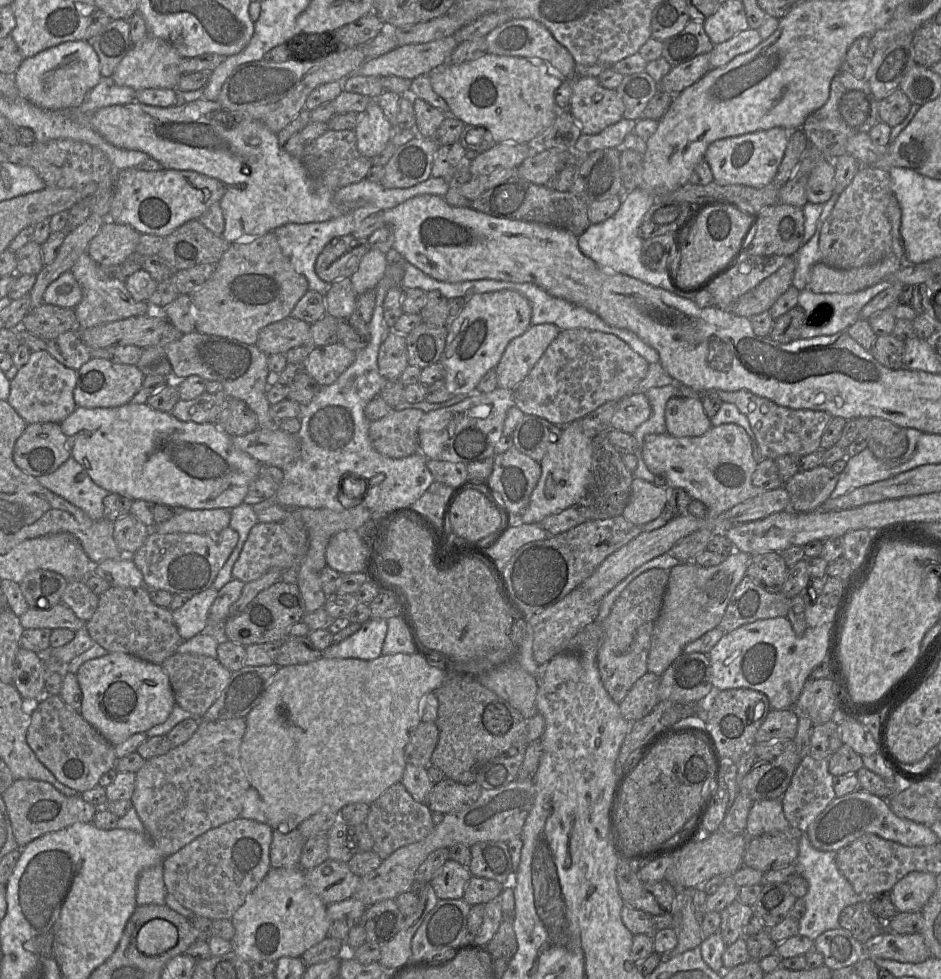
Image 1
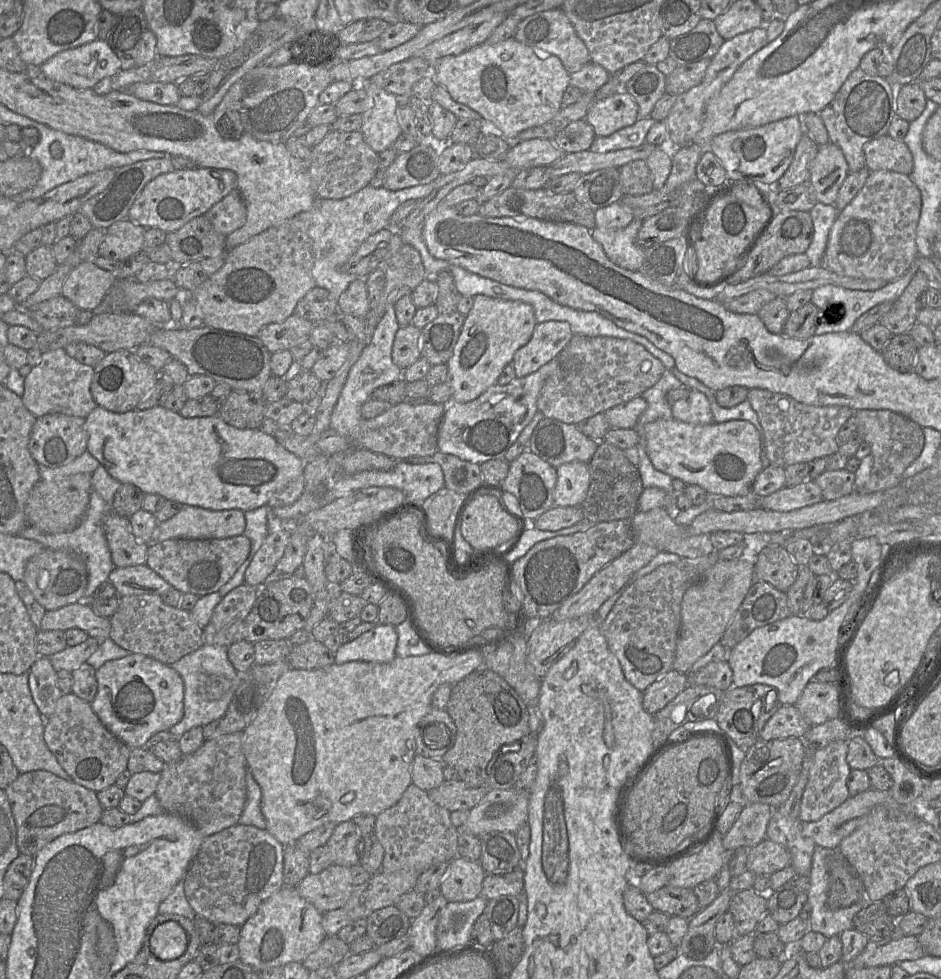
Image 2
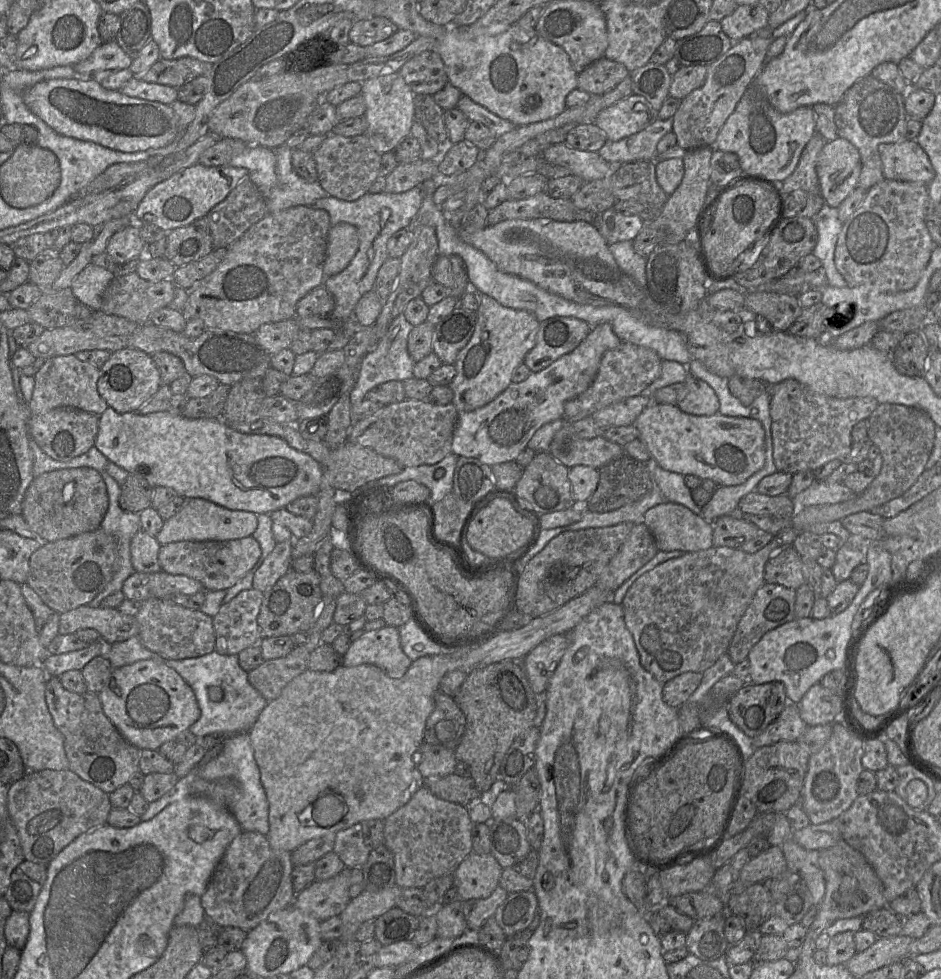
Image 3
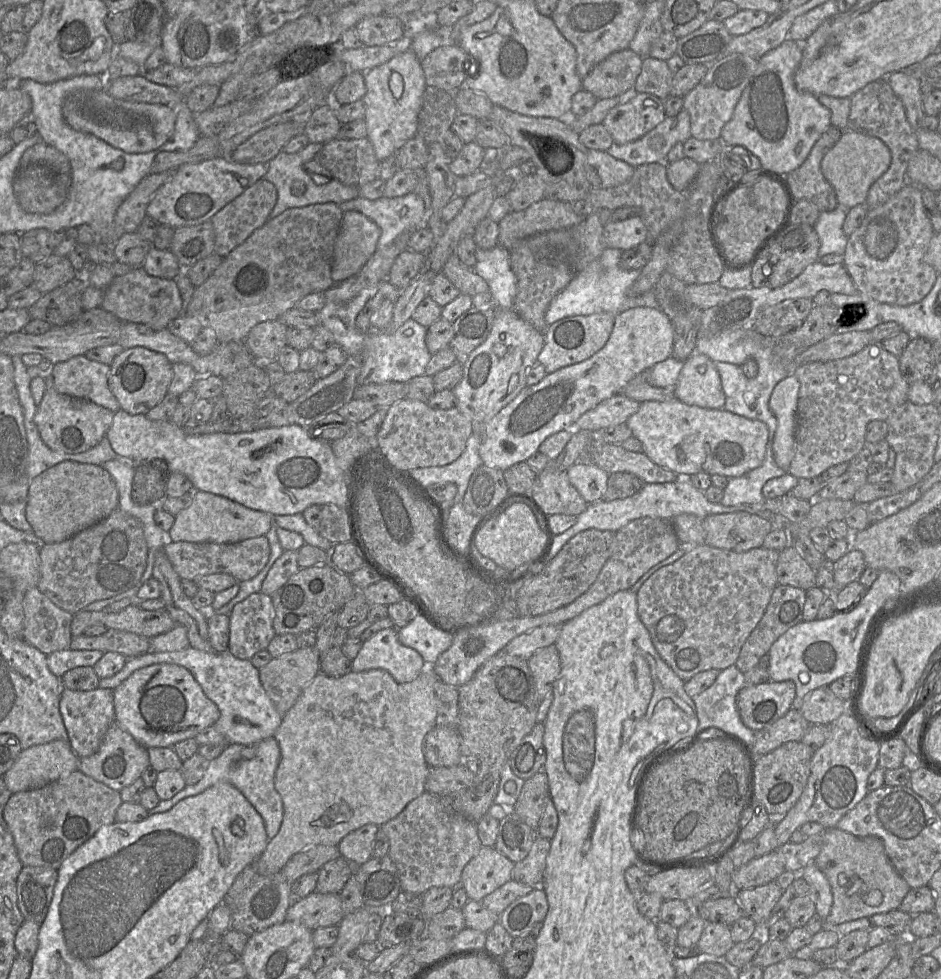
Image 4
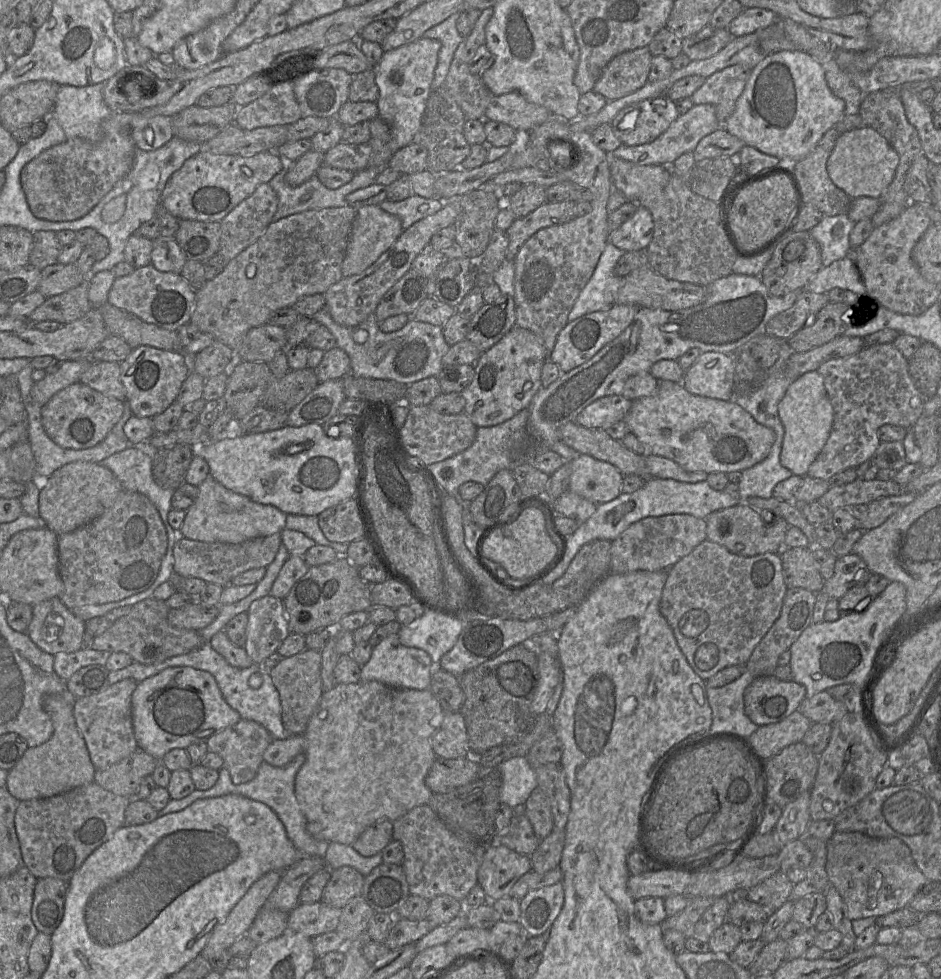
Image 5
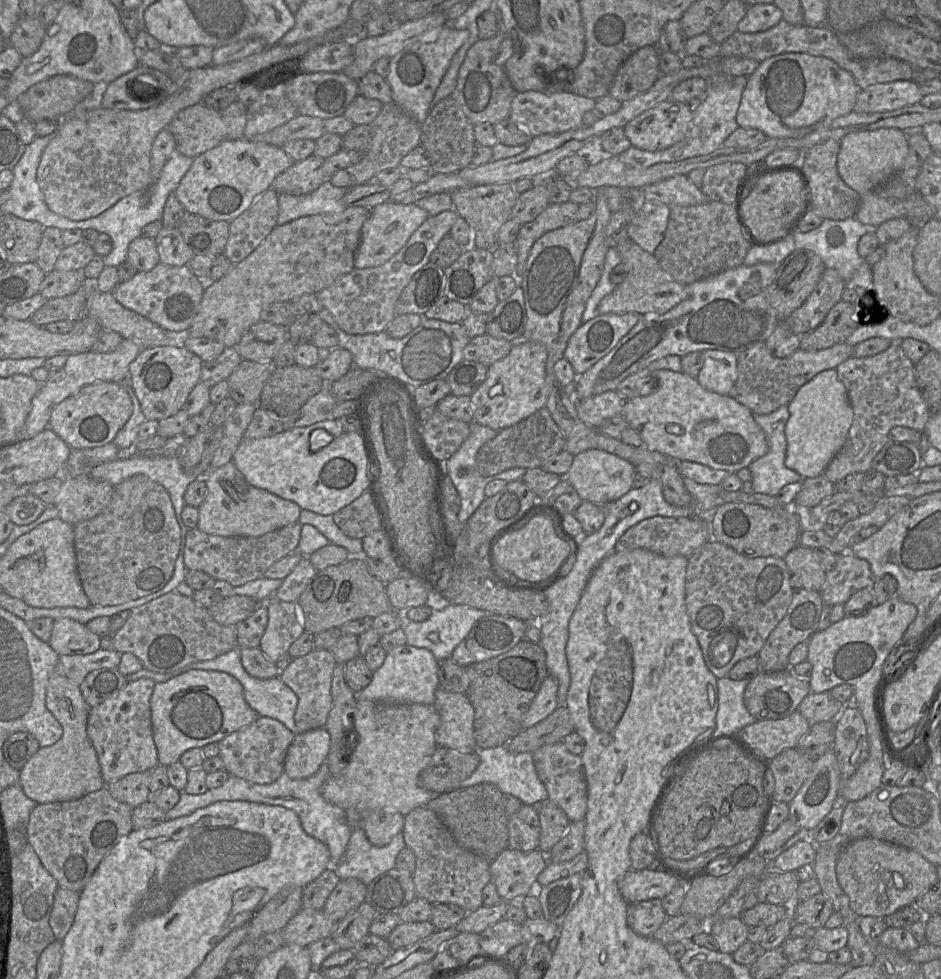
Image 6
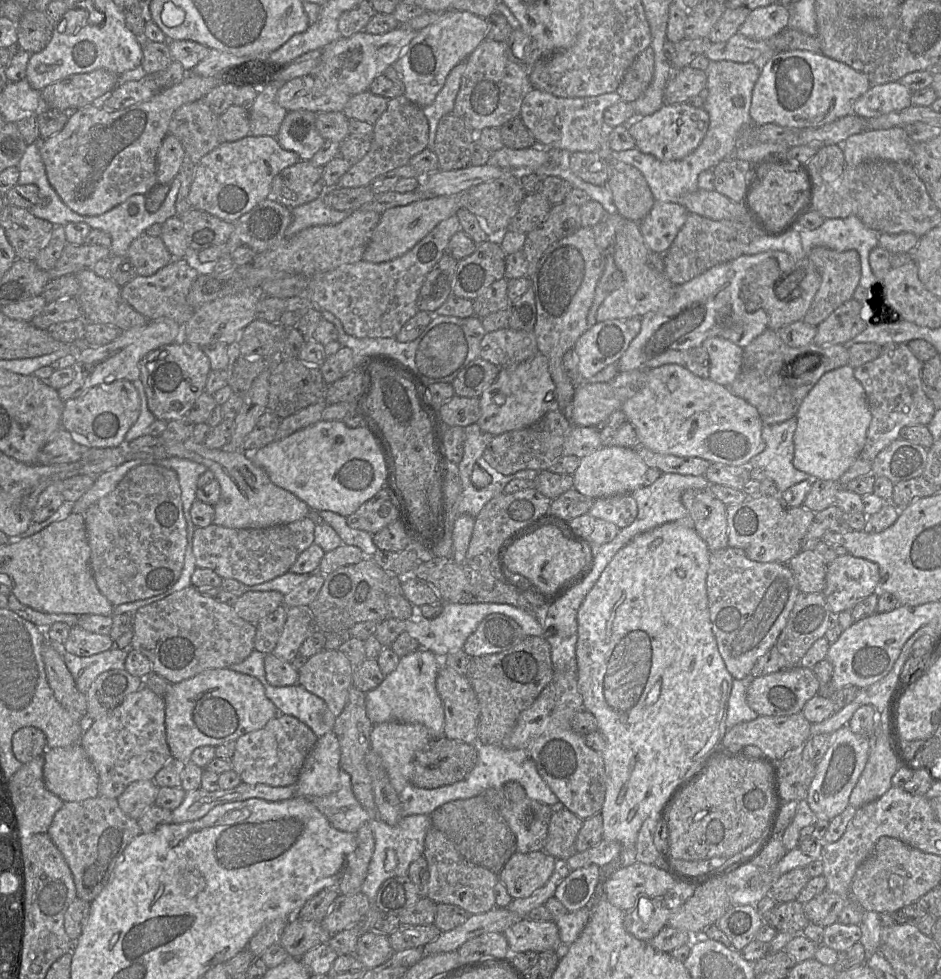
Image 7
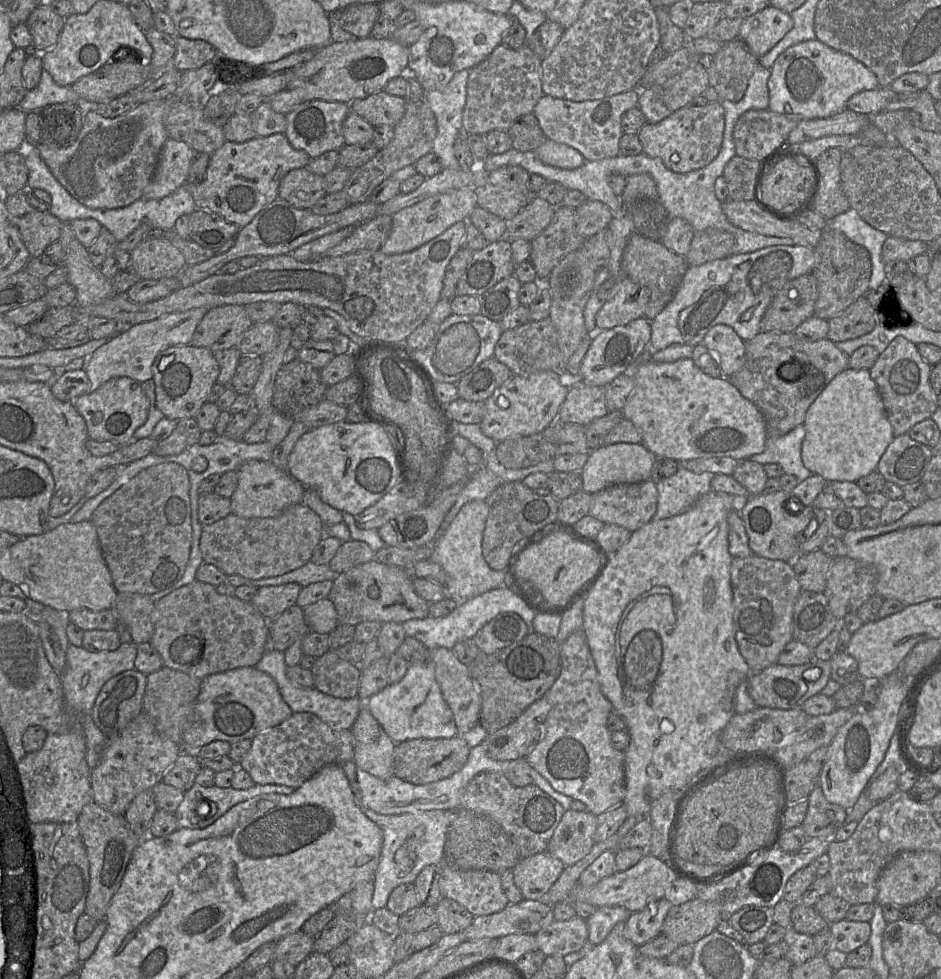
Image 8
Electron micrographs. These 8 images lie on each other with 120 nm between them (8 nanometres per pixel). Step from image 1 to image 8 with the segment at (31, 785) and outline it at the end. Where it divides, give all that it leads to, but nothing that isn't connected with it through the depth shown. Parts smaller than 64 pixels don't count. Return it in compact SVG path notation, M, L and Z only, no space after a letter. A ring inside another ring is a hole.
M96 802L87 804L77 818L82 841L89 860L89 891L85 912L95 922L104 920L110 902L123 879L132 853L138 845L138 837L124 815L109 812Z

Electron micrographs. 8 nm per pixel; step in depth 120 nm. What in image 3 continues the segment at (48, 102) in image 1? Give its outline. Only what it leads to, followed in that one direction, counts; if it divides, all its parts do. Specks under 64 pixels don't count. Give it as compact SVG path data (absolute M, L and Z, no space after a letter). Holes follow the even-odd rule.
M103 42L91 56L73 65L77 79L89 80L97 72L122 70L131 66L133 59L115 42Z

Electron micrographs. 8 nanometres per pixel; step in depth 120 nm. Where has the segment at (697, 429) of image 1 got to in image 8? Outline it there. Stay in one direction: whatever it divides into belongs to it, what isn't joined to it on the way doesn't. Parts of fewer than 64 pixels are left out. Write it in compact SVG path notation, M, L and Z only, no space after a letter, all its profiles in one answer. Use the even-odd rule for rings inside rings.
M715 325L701 344L717 354L725 378L738 372L745 364L746 342L730 326Z

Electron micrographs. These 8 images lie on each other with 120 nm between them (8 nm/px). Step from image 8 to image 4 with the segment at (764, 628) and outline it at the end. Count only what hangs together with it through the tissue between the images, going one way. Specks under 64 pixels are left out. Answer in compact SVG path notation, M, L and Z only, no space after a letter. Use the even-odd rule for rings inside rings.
M696 546L676 562L653 573L637 591L637 612L660 657L684 682L699 672L735 665L746 639L761 620L778 585L776 564L780 552L754 548L747 552Z

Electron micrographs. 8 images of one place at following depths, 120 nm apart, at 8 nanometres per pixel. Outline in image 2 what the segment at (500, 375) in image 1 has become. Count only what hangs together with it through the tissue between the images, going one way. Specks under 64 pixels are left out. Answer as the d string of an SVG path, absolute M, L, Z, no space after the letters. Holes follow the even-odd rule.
M549 320L537 323L530 341L519 348L513 356L511 364L516 378L537 371L557 357L573 335L568 322Z

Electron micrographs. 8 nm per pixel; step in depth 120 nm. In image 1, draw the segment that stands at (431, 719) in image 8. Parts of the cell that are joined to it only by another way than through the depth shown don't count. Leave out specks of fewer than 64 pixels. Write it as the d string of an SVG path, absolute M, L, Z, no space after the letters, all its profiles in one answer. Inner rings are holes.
M371 618L354 634L323 650L326 658L355 658L373 660L382 655L382 646L387 634L387 620Z

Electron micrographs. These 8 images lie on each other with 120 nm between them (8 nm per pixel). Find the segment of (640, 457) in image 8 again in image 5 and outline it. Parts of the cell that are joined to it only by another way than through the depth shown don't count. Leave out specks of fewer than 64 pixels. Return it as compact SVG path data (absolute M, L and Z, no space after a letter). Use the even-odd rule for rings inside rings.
M579 454L572 462L570 491L601 504L621 494L624 475L612 464Z

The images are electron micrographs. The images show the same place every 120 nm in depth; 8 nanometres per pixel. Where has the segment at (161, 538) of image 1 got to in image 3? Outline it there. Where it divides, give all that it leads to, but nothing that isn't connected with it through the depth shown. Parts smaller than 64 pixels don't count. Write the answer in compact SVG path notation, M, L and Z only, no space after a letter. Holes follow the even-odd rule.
M252 536L229 541L177 541L161 545L158 559L162 571L173 575L184 575L199 581L205 591L227 590L242 579L261 557L259 542Z

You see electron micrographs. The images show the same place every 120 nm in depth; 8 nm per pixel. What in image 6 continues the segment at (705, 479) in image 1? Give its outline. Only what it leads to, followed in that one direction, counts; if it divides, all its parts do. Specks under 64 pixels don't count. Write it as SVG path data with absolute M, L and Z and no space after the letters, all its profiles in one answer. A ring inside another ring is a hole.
M661 369L653 371L652 376L654 378L651 380L650 388L655 388L655 391L647 396L627 400L622 411L628 427L638 433L647 449L662 453L676 461L696 462L729 473L736 473L748 467L751 462L768 452L765 433L755 422L753 412L730 395L708 391L697 379L684 372Z

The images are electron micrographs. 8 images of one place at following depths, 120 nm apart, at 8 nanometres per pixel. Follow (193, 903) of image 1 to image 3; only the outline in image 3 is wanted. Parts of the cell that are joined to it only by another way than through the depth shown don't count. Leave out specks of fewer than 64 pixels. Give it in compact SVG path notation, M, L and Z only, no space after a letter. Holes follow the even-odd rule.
M242 831L228 845L200 897L205 915L222 928L251 931L271 913L292 905L295 898L292 869L290 852L273 849L267 837L259 832Z

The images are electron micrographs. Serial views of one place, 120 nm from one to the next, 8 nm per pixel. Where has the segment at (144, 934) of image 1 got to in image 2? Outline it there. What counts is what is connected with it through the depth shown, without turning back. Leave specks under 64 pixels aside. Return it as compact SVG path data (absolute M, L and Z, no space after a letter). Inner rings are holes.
M172 921L157 925L148 940L152 954L160 960L177 959L187 950L189 942L188 933Z

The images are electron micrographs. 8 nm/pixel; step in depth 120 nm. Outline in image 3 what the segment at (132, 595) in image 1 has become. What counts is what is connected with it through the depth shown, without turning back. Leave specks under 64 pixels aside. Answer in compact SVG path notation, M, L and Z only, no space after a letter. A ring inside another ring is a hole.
M169 597L144 600L134 615L139 625L138 638L149 650L164 659L179 660L203 656L215 650L213 617L200 609L191 609L176 604Z

